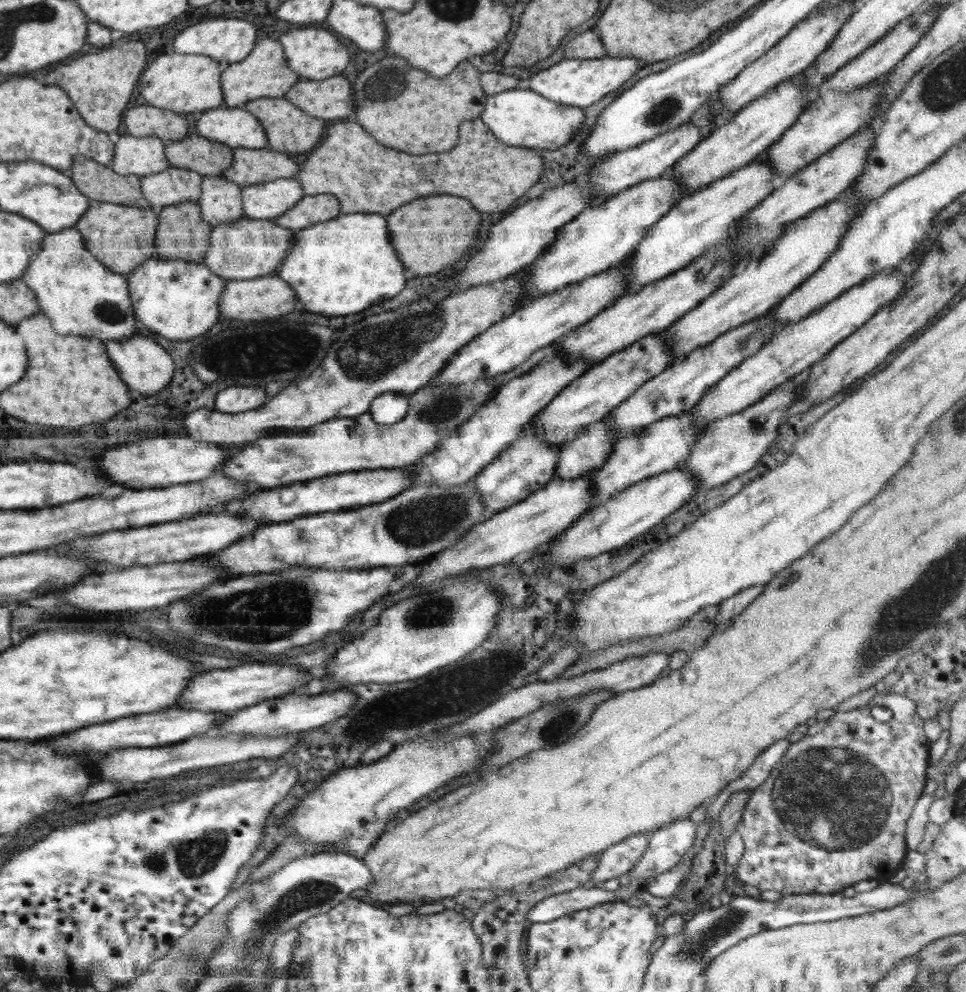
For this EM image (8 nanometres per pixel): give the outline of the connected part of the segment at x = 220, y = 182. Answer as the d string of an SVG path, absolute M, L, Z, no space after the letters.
M206 176L198 200L202 218L212 227L243 218L241 187L223 176Z

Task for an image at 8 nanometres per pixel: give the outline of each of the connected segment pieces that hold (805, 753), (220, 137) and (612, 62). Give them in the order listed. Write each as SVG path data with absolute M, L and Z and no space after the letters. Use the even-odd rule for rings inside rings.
M877 694L866 706L851 709L845 712L839 711L823 721L809 726L806 736L791 744L784 752L779 763L772 768L766 782L762 782L747 801L744 808L741 825L739 826L740 836L743 838L744 853L738 862L735 874L742 884L750 885L760 891L778 891L782 895L788 893L839 893L850 886L856 885L862 880L876 880L881 883L889 882L901 868L904 857L908 852L905 843L906 823L912 815L912 810L923 793L927 783L927 768L929 763L930 746L932 742L925 735L924 721L918 716L916 703L907 696L901 694ZM874 706L886 706L892 711L889 722L878 722L870 713Z
M220 106L203 111L194 131L204 138L222 142L231 149L267 148L264 127L243 106Z
M607 56L598 59L562 60L546 70L538 73L532 72L530 89L552 102L585 109L598 102L600 98L604 98L608 92L626 84L638 69L640 69L638 59L628 57L612 58Z

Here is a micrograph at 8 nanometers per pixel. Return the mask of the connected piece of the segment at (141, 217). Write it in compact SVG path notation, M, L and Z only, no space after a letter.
M95 202L74 226L81 231L86 246L110 271L130 276L155 253L158 210L126 206L111 202Z

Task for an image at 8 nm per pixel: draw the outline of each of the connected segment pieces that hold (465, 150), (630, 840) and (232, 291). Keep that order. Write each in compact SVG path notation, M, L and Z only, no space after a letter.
M476 118L472 122L464 122L460 126L460 138L456 148L450 152L442 154L424 154L424 156L410 156L392 148L386 148L378 144L366 130L362 130L360 124L356 122L339 122L328 128L327 133L322 138L324 142L306 154L301 161L297 174L294 176L302 186L305 195L314 194L334 194L340 200L340 214L350 213L374 213L388 216L392 210L398 206L412 202L422 196L432 196L432 194L454 194L468 198L472 206L478 212L504 212L514 200L518 200L526 190L530 190L544 166L543 158L536 152L538 150L522 150L518 146L506 146L505 142L498 142L491 130L484 126L481 118Z
M654 827L645 833L636 833L622 839L609 849L603 850L592 879L583 885L583 888L596 888L600 882L608 882L622 874L632 871L636 863L642 858L648 846L648 837L657 828Z
M268 275L260 278L252 278L251 280L230 280L225 282L224 291L219 298L219 309L221 318L230 320L252 320L252 322L260 322L266 318L280 318L284 314L290 314L296 308L296 298L294 298L294 290L290 290L290 286L286 281L280 280L278 275Z

